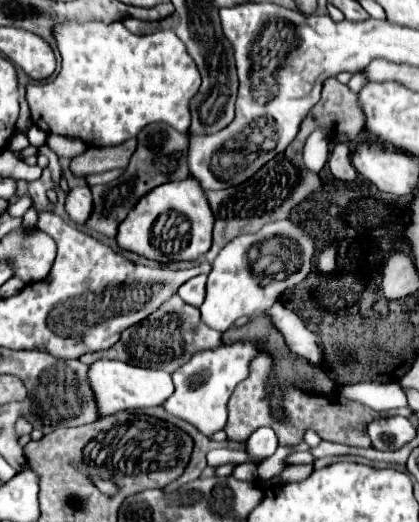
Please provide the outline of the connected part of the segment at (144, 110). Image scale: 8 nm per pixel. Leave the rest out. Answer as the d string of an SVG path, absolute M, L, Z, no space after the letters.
M64 22L54 26L54 38L62 56L60 74L54 82L26 86L32 120L46 134L80 138L88 146L104 148L134 138L154 122L190 126L190 100L200 88L200 74L174 32L136 36L122 22Z

